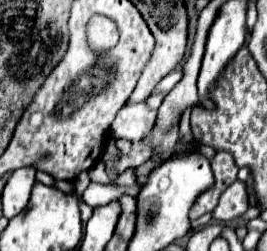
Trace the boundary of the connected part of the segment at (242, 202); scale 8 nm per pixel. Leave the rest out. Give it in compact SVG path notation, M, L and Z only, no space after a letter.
M234 181L222 193L216 209L212 211L212 219L222 221L222 223L228 223L228 221L238 219L242 213L246 213L246 209L248 209L248 193L246 193L246 187L244 187L244 183Z

